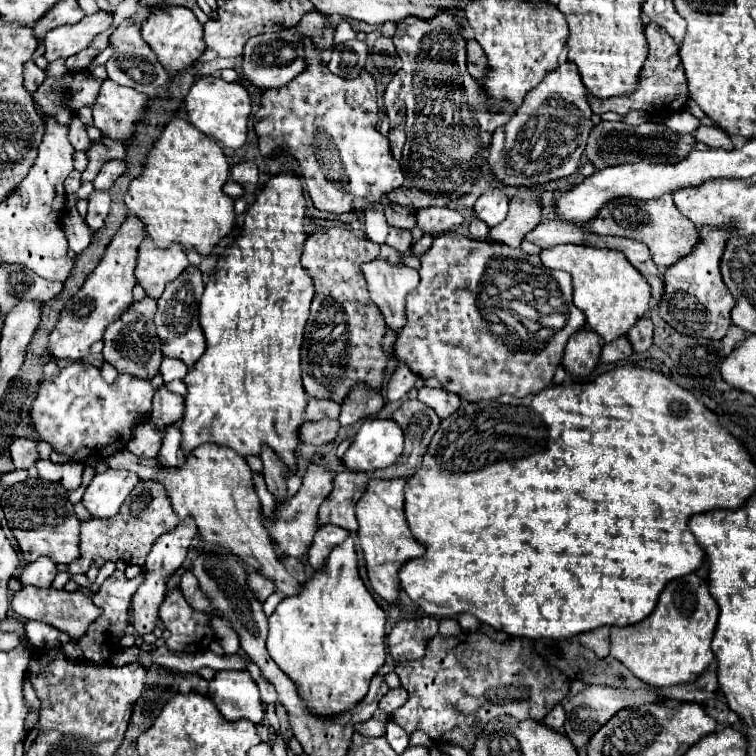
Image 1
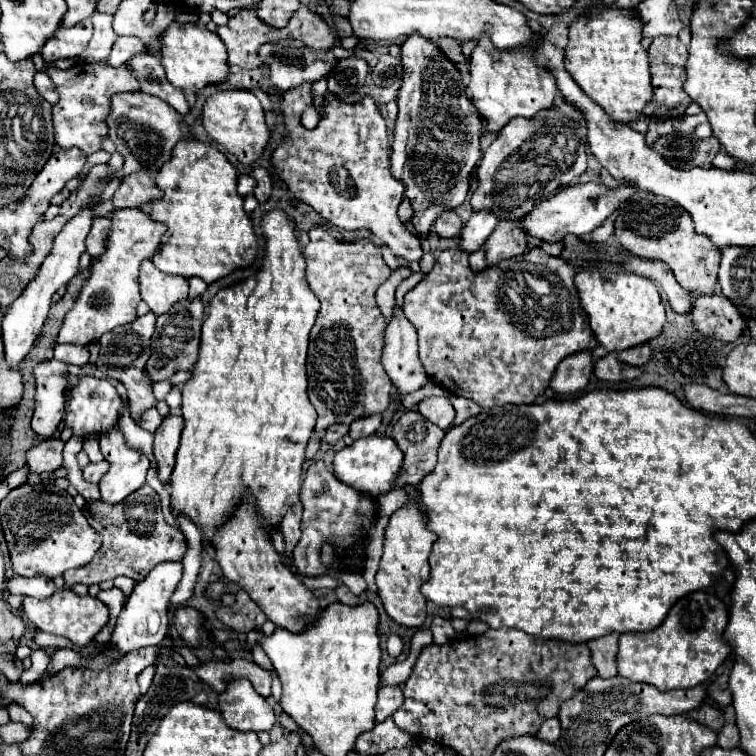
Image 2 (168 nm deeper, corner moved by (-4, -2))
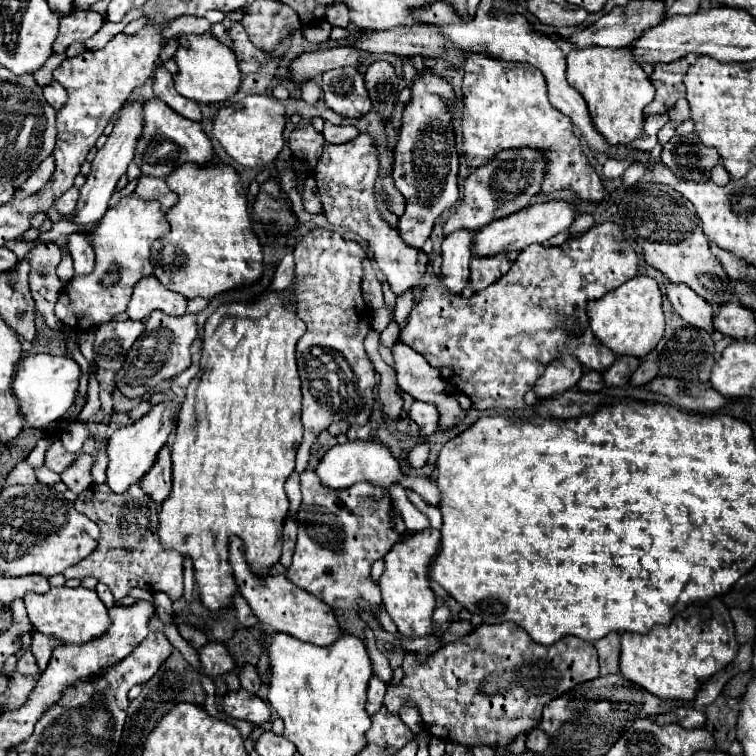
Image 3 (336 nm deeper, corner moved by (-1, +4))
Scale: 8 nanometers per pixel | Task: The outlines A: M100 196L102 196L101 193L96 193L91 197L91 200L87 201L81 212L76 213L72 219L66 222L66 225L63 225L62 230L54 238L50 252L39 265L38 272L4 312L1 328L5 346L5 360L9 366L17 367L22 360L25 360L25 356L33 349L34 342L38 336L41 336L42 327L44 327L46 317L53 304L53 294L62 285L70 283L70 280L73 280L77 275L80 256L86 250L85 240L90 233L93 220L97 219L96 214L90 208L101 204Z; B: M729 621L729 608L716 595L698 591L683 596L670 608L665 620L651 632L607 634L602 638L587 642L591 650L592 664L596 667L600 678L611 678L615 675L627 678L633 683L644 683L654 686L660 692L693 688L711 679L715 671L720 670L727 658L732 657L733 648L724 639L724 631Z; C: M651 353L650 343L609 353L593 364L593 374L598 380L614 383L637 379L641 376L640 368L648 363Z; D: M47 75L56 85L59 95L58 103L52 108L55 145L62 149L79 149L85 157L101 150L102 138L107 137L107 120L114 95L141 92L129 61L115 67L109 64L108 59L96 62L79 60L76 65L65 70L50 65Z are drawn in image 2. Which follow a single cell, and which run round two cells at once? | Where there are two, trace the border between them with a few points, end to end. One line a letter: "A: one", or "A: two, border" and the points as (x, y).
A: one
B: two, border (620, 635), (618, 637), (618, 651), (615, 660), (617, 674)
C: two, border (615, 353), (614, 355), (619, 360), (639, 368)
D: one

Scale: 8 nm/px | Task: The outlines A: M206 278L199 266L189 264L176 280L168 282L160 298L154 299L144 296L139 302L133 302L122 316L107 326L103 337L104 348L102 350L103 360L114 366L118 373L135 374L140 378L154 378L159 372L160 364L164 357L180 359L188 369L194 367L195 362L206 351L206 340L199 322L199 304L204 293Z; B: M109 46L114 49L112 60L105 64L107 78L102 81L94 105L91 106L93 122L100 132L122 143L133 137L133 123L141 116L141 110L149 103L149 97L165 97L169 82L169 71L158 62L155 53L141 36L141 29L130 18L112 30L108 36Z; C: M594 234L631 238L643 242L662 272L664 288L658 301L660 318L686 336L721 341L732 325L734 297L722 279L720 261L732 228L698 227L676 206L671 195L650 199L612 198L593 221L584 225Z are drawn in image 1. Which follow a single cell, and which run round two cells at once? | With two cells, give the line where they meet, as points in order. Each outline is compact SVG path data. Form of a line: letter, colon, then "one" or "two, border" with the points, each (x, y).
A: two, border (157, 299), (153, 324), (155, 333), (161, 342), (161, 351), (164, 356)
B: two, border (107, 77), (118, 84), (129, 86), (144, 93), (148, 97)
C: two, border (699, 227), (699, 237), (689, 253), (682, 255), (662, 272)

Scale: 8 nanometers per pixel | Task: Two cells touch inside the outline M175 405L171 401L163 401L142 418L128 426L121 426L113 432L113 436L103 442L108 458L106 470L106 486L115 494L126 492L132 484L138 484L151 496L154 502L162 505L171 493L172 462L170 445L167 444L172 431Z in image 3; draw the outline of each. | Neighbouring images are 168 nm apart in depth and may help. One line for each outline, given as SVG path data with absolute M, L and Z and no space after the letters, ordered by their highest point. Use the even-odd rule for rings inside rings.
M163 401L142 418L128 426L121 426L113 432L113 436L103 442L104 451L108 458L106 470L106 486L115 494L126 492L132 484L138 484L140 478L149 471L157 458L157 453L167 444L172 431L172 421L175 405L171 401Z
M164 445L157 453L157 458L149 471L140 478L139 486L158 505L162 505L162 502L167 499L172 487L170 445Z

